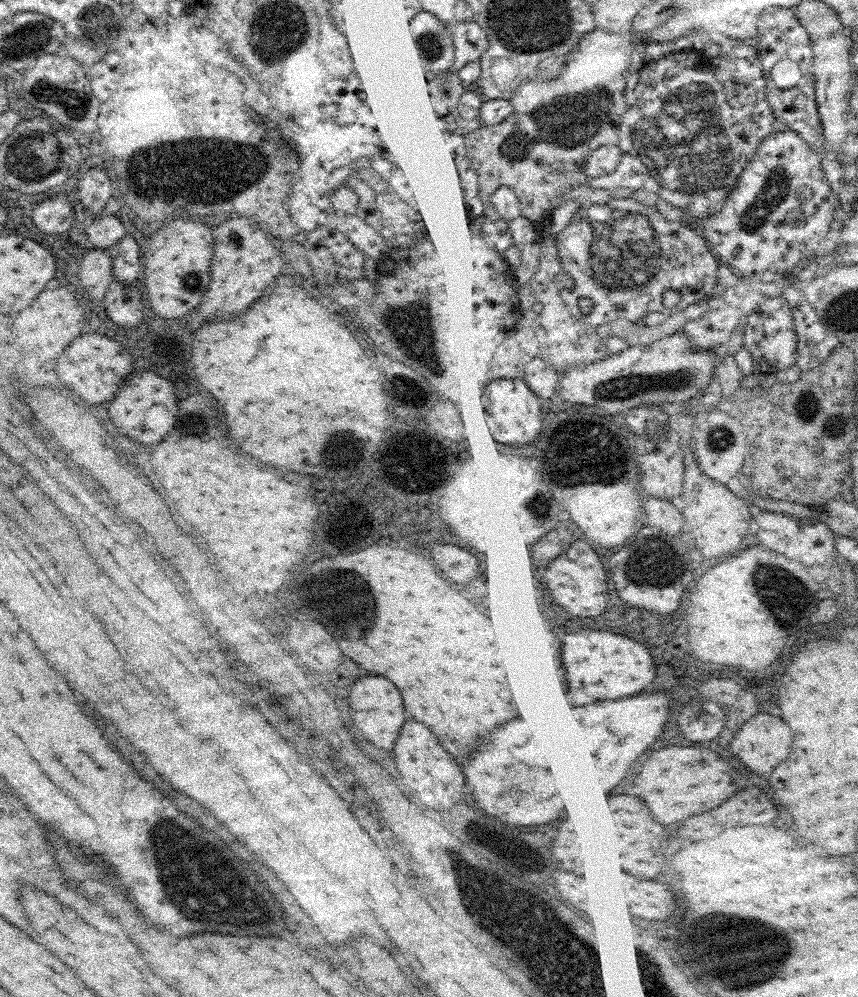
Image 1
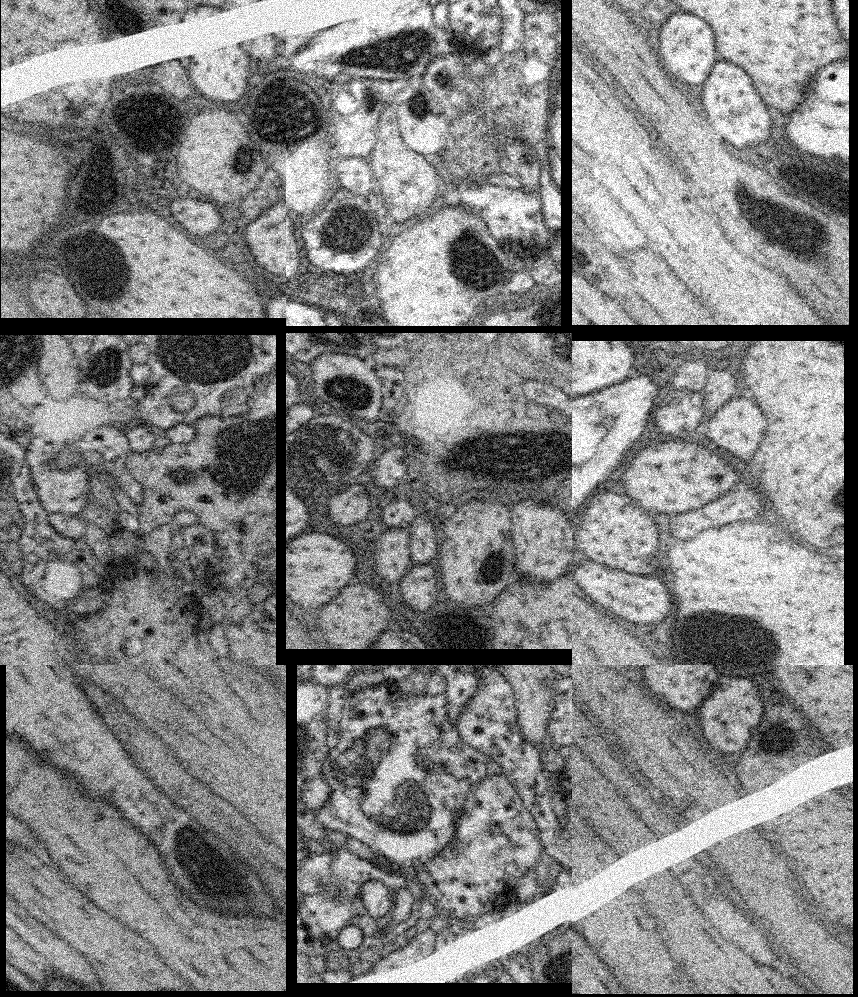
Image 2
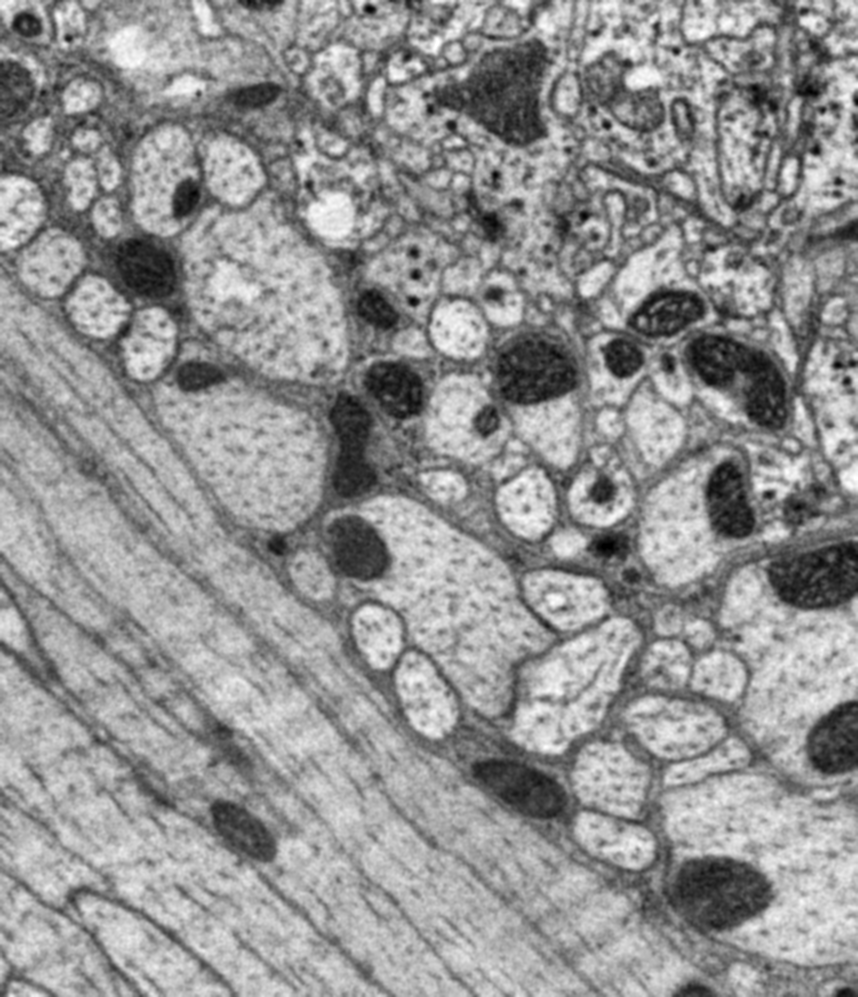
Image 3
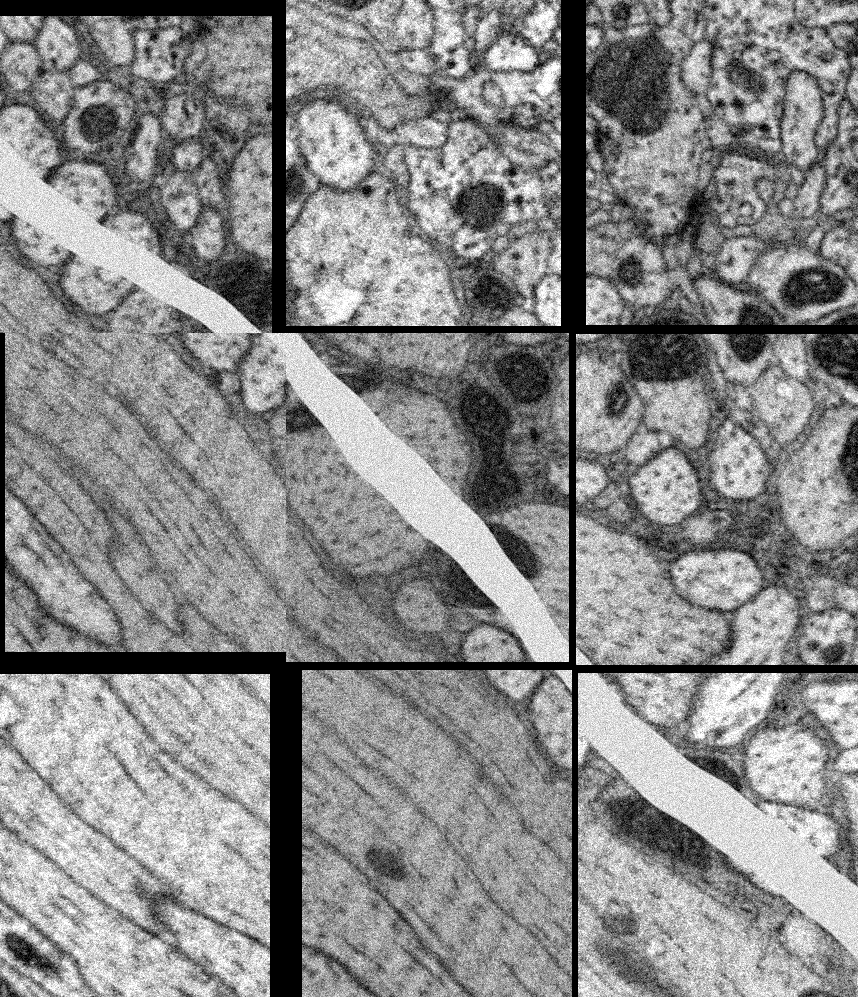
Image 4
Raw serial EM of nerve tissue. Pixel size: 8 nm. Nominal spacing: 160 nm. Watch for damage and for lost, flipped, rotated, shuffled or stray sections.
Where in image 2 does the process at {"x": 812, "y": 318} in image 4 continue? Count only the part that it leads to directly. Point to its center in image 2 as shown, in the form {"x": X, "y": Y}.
{"x": 392, "y": 37}

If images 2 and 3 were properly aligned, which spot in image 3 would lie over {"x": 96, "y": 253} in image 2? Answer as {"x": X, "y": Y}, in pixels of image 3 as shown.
{"x": 341, "y": 532}

